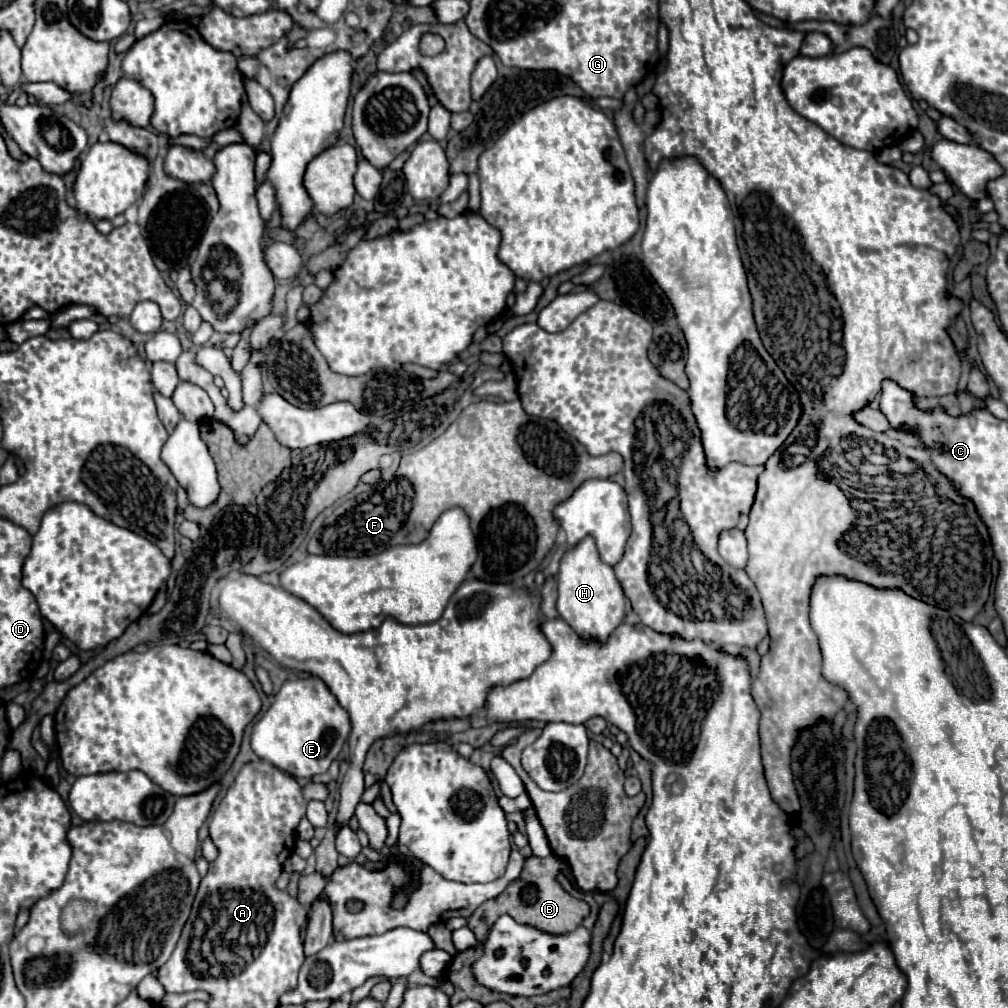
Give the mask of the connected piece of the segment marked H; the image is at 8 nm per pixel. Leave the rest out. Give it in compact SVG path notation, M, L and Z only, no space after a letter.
M585 536L581 542L571 546L563 554L557 574L557 586L559 586L557 612L583 638L587 640L597 638L599 642L605 642L605 638L621 624L625 616L625 594L613 568L599 558L593 536Z

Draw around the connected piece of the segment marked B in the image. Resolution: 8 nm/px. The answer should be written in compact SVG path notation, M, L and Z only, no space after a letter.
M531 856L525 860L525 870L521 872L521 876L505 890L501 892L497 898L483 902L471 916L469 916L469 928L473 930L475 938L479 944L485 944L489 930L493 928L495 920L501 914L509 914L515 922L519 924L527 924L533 926L541 932L547 934L569 934L573 932L583 918L589 914L589 906L583 900L573 898L571 894L567 894L561 884L555 880L555 876L559 874L559 860L555 856L547 856L547 858L537 858Z

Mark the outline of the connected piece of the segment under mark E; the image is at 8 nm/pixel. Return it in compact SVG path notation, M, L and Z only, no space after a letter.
M317 676L287 680L271 708L253 726L251 748L255 754L295 778L313 778L327 772L351 734L349 714L335 702L325 682Z

